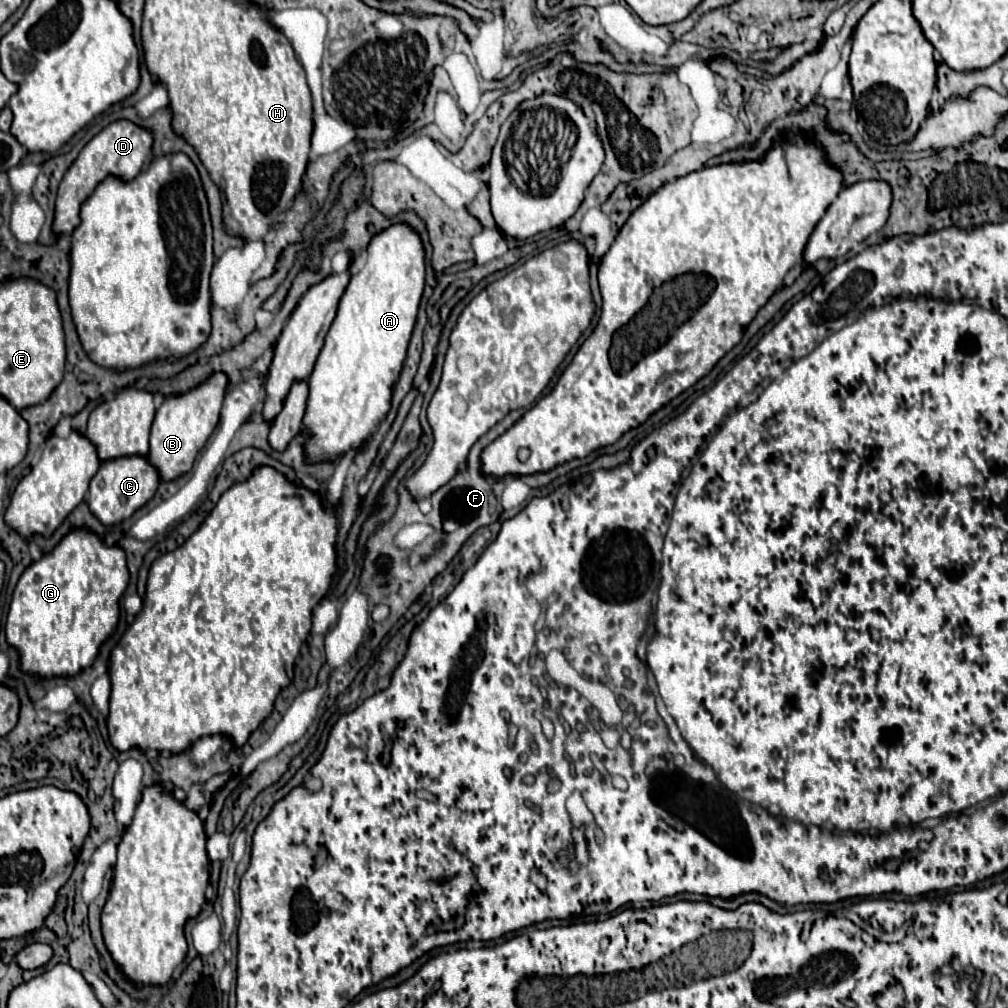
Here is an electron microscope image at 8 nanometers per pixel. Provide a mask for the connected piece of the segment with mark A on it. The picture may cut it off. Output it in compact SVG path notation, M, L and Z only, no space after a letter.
M397 222L375 234L367 246L367 252L369 260L351 278L345 294L341 296L337 316L327 332L313 374L309 376L309 400L303 426L311 434L305 446L311 460L343 456L351 448L361 448L369 440L371 432L389 412L391 392L403 368L409 338L417 320L417 310L425 288L425 248L421 236L413 230L413 226Z

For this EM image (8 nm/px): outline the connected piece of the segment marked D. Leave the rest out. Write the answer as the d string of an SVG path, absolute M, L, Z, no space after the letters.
M117 120L105 126L99 134L95 134L85 148L79 152L77 160L71 164L67 174L61 180L61 188L57 194L57 208L55 208L55 222L53 230L57 234L63 232L73 232L79 226L79 208L83 200L95 190L99 180L103 180L107 174L115 174L123 180L135 178L143 164L145 158L149 160L153 154L153 132L145 126L139 126L131 120Z

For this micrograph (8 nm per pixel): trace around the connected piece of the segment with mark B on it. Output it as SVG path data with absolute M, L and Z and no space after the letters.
M213 372L205 382L197 384L185 394L171 394L157 408L153 428L151 428L151 448L149 460L159 470L163 480L173 480L193 468L193 462L213 430L219 424L219 414L223 406L223 396L227 390L227 374Z

